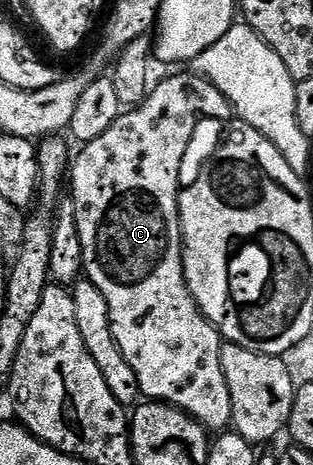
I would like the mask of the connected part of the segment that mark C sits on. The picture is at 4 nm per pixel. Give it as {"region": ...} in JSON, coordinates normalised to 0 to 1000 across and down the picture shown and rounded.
{"region":[[[626,157],[604,161],[553,161],[543,170],[527,170],[514,181],[492,185],[479,194],[476,206],[457,215],[441,230],[415,230],[390,237],[387,249],[342,277],[342,286],[304,295],[304,303],[268,310],[256,318],[259,327],[243,327],[240,340],[227,351],[227,394],[233,385],[233,454],[246,462],[246,482],[252,484],[252,518],[265,518],[265,568],[268,589],[342,639],[342,665],[355,682],[355,716],[393,759],[406,768],[406,785],[431,794],[444,811],[450,847],[466,860],[508,867],[543,867],[550,875],[572,877],[575,884],[594,884],[613,892],[629,908],[645,910],[658,923],[681,931],[706,931],[722,925],[744,908],[738,888],[738,845],[725,837],[725,819],[712,811],[712,785],[706,783],[706,740],[712,735],[693,705],[658,686],[655,675],[642,671],[629,649],[617,645],[617,632],[604,628],[604,606],[591,600],[591,542],[578,518],[578,460],[572,441],[578,439],[578,413],[585,391],[578,394],[578,357],[591,351],[591,331],[604,325],[604,314],[617,308],[617,297],[629,290],[629,271],[642,256],[732,256],[748,254],[751,241],[744,228],[700,200],[700,191],[665,170],[642,168]]]}

